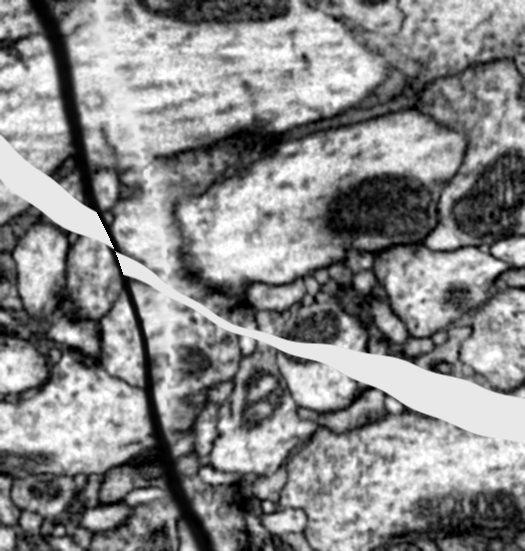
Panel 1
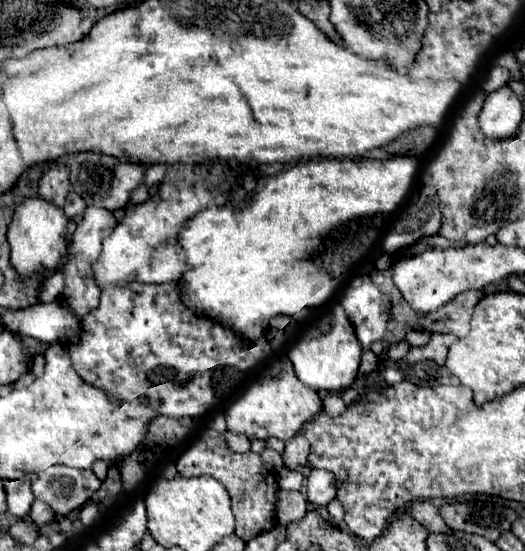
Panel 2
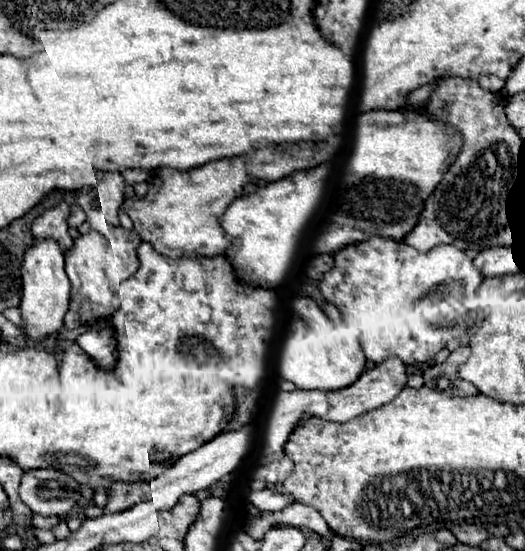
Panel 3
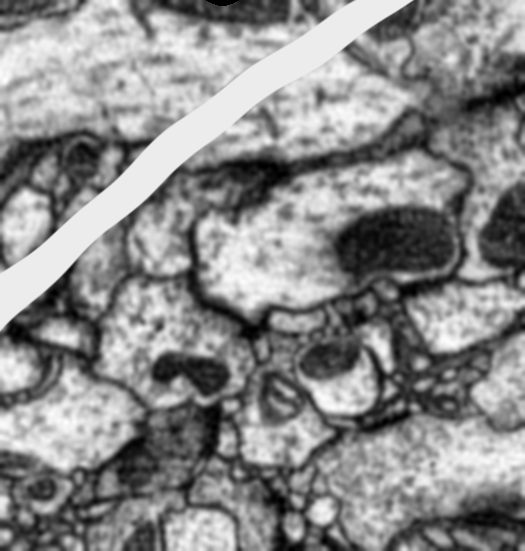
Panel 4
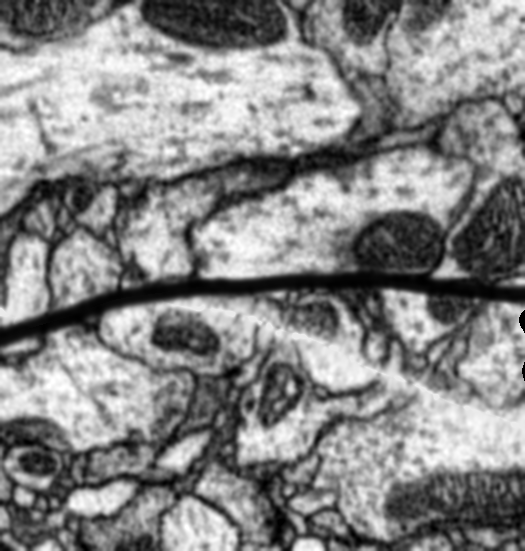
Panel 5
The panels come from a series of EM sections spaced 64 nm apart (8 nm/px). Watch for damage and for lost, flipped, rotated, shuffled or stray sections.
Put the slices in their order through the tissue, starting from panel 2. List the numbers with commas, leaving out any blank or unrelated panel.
2, 4, 1, 5, 3

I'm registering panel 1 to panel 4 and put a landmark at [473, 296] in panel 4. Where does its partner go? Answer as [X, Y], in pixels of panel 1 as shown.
[451, 261]

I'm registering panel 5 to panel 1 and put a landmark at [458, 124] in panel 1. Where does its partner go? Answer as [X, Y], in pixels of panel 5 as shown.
[455, 161]

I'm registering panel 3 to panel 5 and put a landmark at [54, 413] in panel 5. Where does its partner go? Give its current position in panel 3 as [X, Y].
[76, 443]

